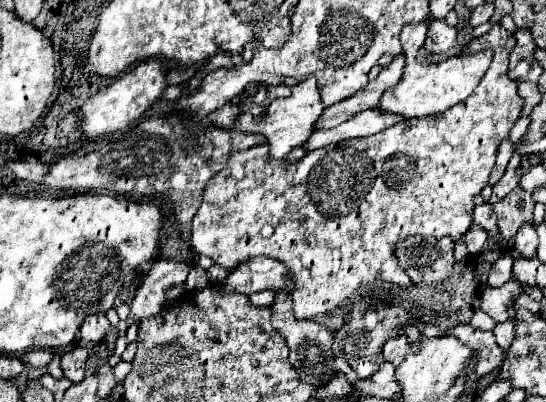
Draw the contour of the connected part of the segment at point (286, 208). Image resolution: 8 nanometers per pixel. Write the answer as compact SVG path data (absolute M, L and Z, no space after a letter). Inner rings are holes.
M502 24L474 38L464 52L478 52L494 48L494 58L476 90L448 112L440 116L412 118L408 122L386 128L384 132L342 140L320 150L308 152L300 162L274 162L270 160L268 146L252 146L244 152L232 152L228 160L226 180L228 192L220 188L220 174L208 182L202 204L192 218L192 246L198 254L210 256L214 264L232 268L238 262L250 258L268 256L282 262L288 268L290 284L288 298L298 320L310 320L314 316L336 310L358 288L376 280L398 284L402 290L410 290L414 284L398 262L396 246L412 236L452 236L458 240L472 224L474 196L488 184L490 170L496 160L498 142L508 136L514 122L520 118L522 98L518 96L518 84L508 78L508 56L516 46L516 38Z

